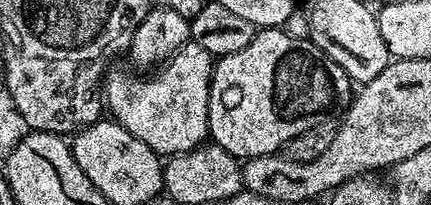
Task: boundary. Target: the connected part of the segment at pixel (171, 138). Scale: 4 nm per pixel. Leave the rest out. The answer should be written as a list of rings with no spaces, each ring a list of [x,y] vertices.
[[[191,42],[186,43],[169,60],[165,60],[159,71],[152,74],[157,76],[152,76],[149,80],[140,80],[135,84],[130,73],[109,71],[102,81],[103,103],[107,111],[108,108],[112,111],[109,112],[111,119],[130,130],[130,134],[134,134],[142,142],[146,142],[146,146],[150,146],[150,150],[154,150],[157,156],[167,158],[189,152],[209,139],[208,107],[213,63],[213,56],[205,48]]]

